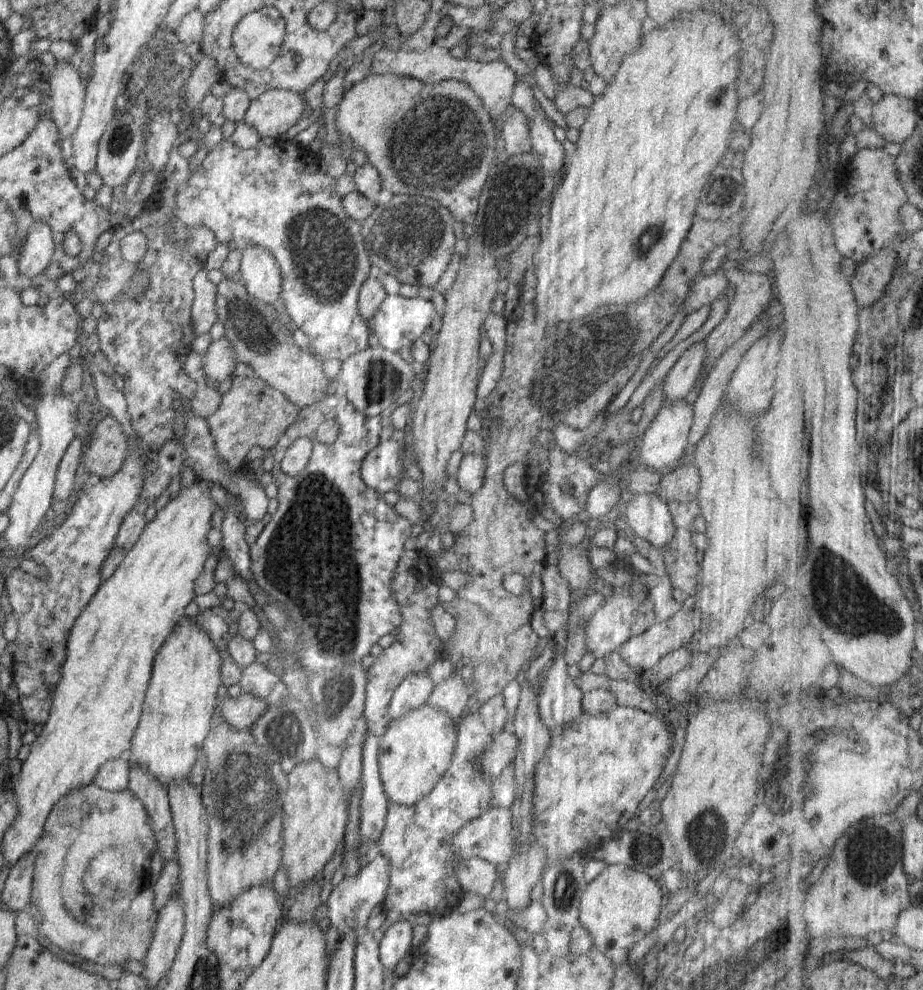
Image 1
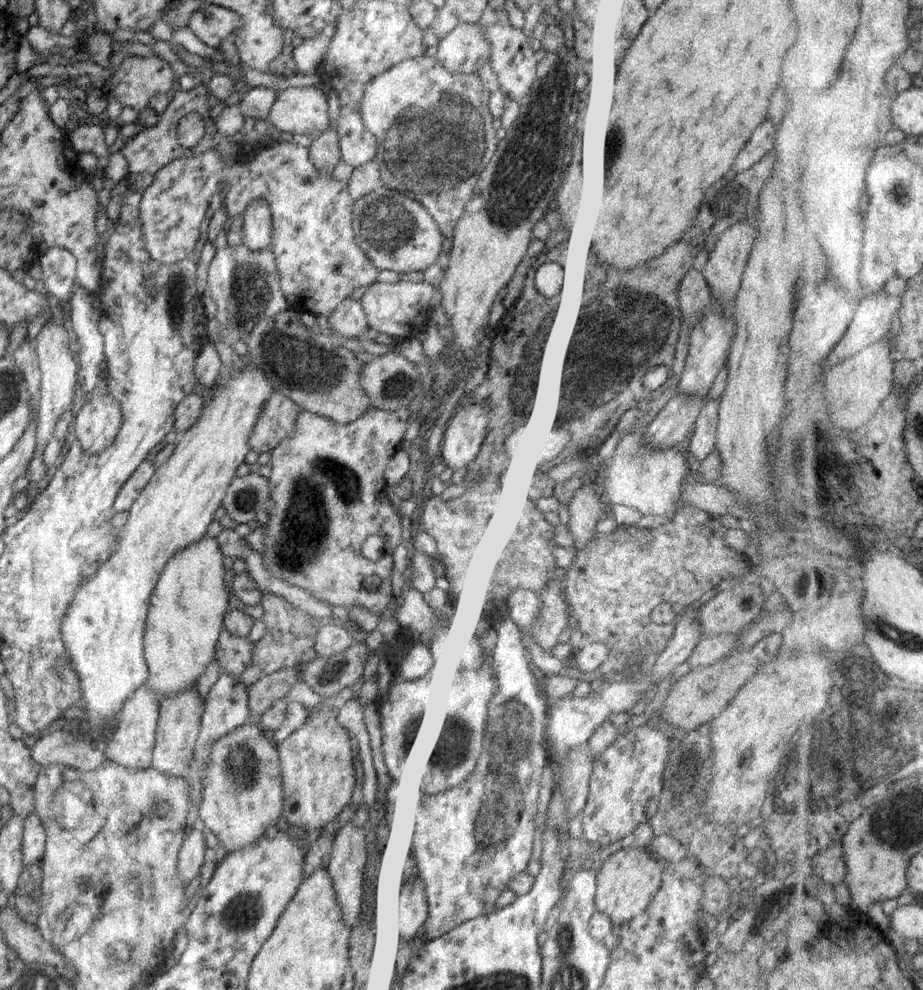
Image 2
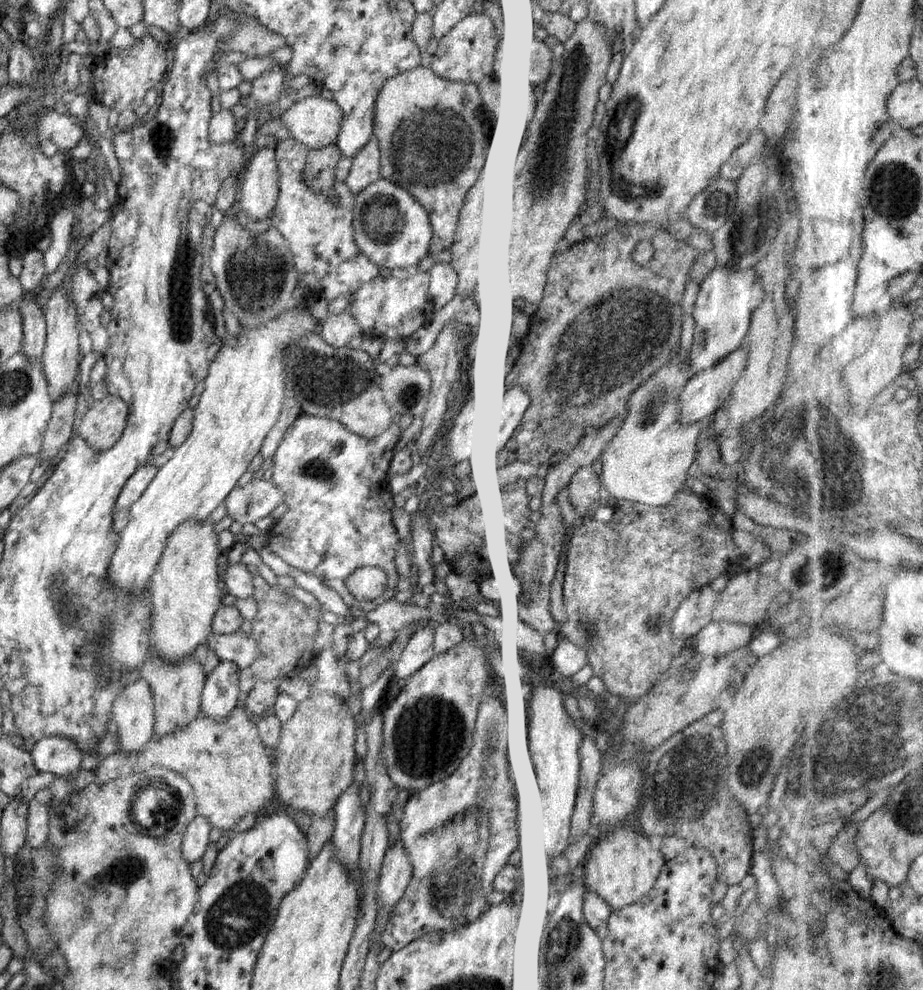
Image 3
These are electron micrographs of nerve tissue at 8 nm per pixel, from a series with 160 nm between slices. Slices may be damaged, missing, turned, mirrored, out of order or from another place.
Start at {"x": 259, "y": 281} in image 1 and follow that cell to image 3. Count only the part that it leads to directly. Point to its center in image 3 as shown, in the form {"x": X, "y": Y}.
{"x": 261, "y": 188}

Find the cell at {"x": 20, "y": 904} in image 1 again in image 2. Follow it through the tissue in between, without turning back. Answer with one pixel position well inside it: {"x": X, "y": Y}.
{"x": 34, "y": 841}

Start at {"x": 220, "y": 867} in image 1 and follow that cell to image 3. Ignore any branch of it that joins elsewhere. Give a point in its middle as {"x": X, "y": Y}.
{"x": 225, "y": 762}

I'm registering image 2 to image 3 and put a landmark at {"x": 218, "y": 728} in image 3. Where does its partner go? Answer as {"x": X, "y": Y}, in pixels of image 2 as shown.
{"x": 223, "y": 726}

